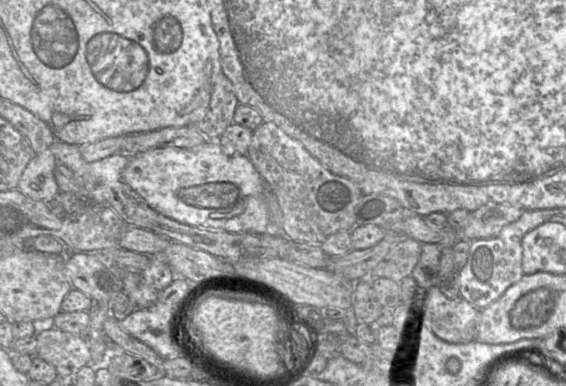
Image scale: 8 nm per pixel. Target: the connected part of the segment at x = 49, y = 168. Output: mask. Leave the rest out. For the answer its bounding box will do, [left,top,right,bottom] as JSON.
[17,150,61,200]

